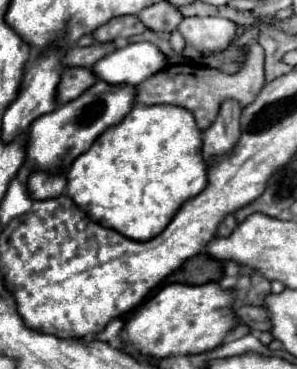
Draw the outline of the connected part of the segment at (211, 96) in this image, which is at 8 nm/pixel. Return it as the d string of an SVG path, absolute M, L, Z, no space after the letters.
M261 45L249 47L249 57L243 65L243 69L235 75L217 71L217 69L209 69L209 67L199 67L195 63L185 63L185 65L171 65L167 69L161 69L159 73L155 73L153 77L149 77L147 81L143 81L143 85L137 85L137 103L143 105L177 105L177 107L185 107L187 111L193 113L197 127L201 131L205 131L217 117L219 105L225 99L237 99L241 103L241 107L247 107L251 101L255 101L259 89L265 83L265 51Z

